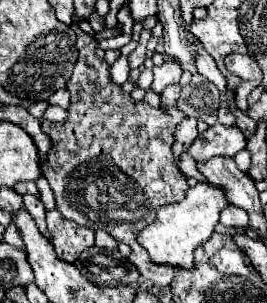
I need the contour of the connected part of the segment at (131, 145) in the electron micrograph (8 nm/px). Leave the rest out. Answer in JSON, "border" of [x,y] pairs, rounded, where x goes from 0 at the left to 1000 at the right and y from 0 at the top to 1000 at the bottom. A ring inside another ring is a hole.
{"border":[[[270,83],[270,96],[292,116],[285,155],[292,155],[292,208],[277,221],[277,241],[262,254],[262,274],[247,294],[270,307],[262,353],[255,353],[255,399],[247,406],[187,406],[157,399],[157,432],[195,459],[202,485],[180,505],[180,538],[157,545],[157,571],[180,591],[202,650],[210,650],[210,690],[262,729],[330,749],[345,762],[390,756],[404,762],[442,802],[472,802],[494,835],[479,861],[524,894],[539,921],[562,921],[577,941],[637,941],[652,888],[644,881],[577,881],[562,855],[547,855],[547,828],[509,802],[517,762],[532,762],[547,743],[577,729],[577,710],[592,683],[682,663],[704,604],[697,584],[652,551],[652,512],[644,512],[644,472],[652,472],[652,426],[659,413],[697,386],[674,360],[644,360],[629,373],[554,353],[547,340],[494,333],[487,314],[457,307],[442,281],[412,267],[412,215],[390,195],[360,188],[360,135],[352,122],[322,116],[292,83]]]}

